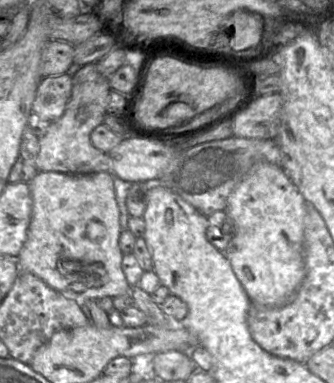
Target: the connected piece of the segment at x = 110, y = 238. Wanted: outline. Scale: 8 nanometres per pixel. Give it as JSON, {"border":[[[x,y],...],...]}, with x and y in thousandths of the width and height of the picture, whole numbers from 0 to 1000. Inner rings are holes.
{"border":[[[114,449],[84,480],[99,525],[96,564],[84,595],[81,624],[48,674],[57,700],[111,721],[147,749],[183,765],[192,775],[225,783],[237,796],[249,796],[260,783],[284,783],[311,773],[341,778],[347,773],[392,770],[392,747],[365,705],[368,658],[356,645],[362,590],[356,580],[356,543],[344,517],[338,454],[329,449],[275,454]]]}

